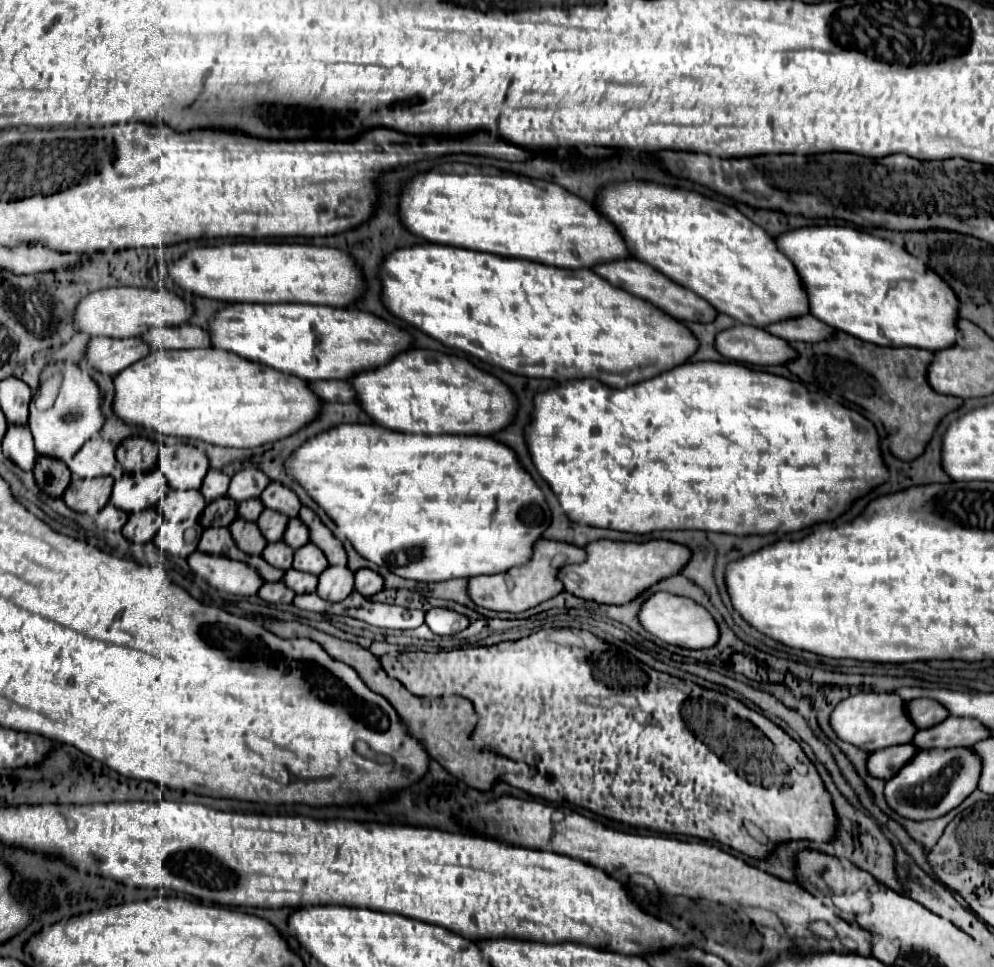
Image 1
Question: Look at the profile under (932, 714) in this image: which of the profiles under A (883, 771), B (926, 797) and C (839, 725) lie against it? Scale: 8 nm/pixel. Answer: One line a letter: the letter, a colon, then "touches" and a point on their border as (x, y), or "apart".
A: apart
B: apart
C: touches (908, 717)

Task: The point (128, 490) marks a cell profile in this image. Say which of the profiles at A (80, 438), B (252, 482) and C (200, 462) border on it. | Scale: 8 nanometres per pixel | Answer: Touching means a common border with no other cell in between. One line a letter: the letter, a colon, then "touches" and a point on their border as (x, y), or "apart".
A: apart
B: apart
C: touches (164, 477)

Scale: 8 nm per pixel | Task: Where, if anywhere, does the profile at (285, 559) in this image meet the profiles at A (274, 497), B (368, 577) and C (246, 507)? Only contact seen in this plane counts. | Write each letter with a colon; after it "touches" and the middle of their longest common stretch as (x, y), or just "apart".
A: apart
B: apart
C: apart

